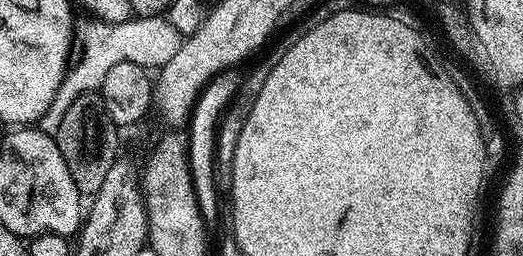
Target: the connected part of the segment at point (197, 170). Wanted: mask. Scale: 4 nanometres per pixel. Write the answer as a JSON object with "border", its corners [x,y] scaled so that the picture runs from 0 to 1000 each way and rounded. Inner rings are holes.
{"border":[[[438,270],[423,281],[384,359],[384,375],[371,406],[358,492],[361,555],[361,660],[367,672],[367,711],[375,742],[375,773],[382,797],[384,848],[396,875],[403,875],[415,844],[415,777],[419,758],[409,727],[407,641],[413,625],[413,512],[421,465],[438,406],[467,328],[467,285],[459,270]]]}

